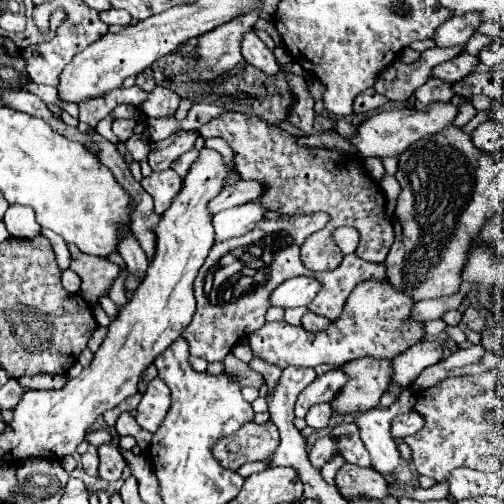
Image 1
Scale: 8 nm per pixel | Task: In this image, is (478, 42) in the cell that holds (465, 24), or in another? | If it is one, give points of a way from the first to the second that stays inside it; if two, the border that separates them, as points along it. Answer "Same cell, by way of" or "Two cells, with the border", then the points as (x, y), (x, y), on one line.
Two cells, with the border (465, 45), (470, 40), (470, 37), (472, 37), (472, 35), (474, 35), (474, 33), (476, 32)

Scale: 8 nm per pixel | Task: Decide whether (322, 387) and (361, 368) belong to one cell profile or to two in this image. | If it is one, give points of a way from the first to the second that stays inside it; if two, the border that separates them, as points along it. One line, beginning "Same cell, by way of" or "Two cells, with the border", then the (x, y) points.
Two cells, with the border (331, 403), (333, 400), (337, 399), (339, 392), (343, 390), (344, 385), (346, 385), (349, 379), (348, 374), (343, 370), (342, 367)

